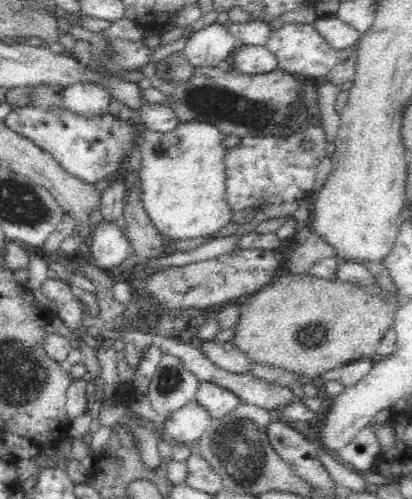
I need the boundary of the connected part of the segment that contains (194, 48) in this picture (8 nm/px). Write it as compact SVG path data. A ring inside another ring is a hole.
M214 23L186 39L183 55L194 67L218 68L235 45L227 27Z

